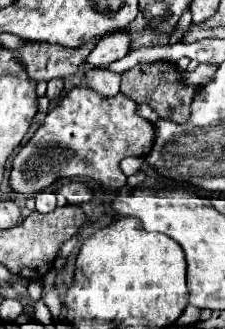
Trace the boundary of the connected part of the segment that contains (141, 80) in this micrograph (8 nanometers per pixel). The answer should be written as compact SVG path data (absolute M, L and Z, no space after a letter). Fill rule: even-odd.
M147 63L137 65L125 73L121 73L121 93L135 101L137 105L147 103L159 117L163 119L175 119L177 123L185 123L191 111L191 101L199 87L183 85L181 73L177 73L177 67L173 63Z

